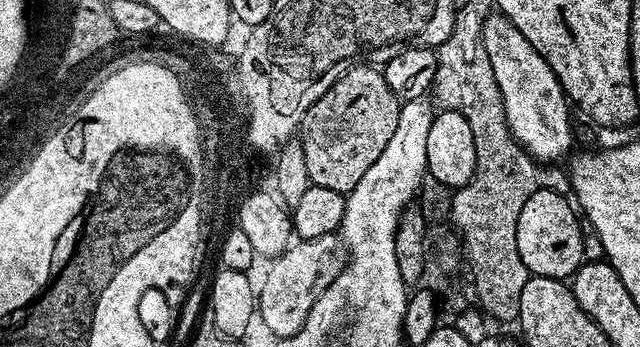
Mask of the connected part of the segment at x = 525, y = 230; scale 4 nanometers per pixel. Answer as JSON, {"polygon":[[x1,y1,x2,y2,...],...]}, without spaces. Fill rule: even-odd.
{"polygon":[[558,190,534,192,534,196,526,200,522,216,518,216,518,256,522,256,522,264,526,264,529,275,568,280,585,261,580,231,581,219,573,203,568,203,564,197]]}

